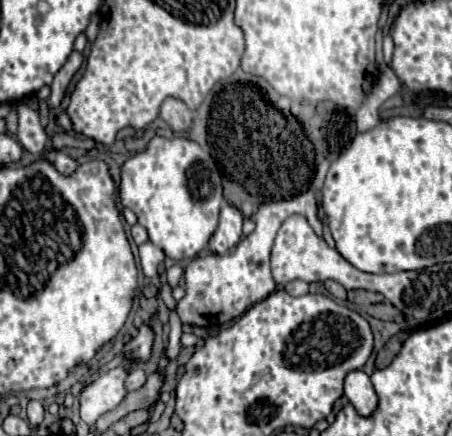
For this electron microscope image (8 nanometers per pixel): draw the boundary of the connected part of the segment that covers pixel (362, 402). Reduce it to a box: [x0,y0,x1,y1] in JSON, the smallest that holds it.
[344,370,378,416]

